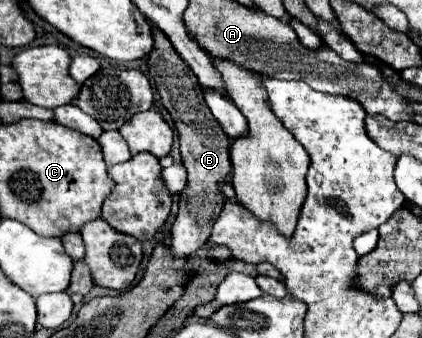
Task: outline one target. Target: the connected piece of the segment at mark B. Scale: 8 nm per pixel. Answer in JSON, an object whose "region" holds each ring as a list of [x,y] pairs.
{"region":[[[154,29],[154,43],[154,51],[146,57],[148,71],[154,77],[162,105],[174,119],[180,137],[182,163],[188,173],[188,185],[180,193],[180,211],[172,227],[172,251],[176,257],[192,257],[210,237],[212,225],[226,203],[220,187],[228,181],[232,169],[230,137],[226,137],[224,129],[220,129],[220,123],[212,117],[204,101],[204,89],[196,81],[196,75],[188,69],[188,65],[184,65],[184,61],[180,61],[176,49],[160,29]]]}

